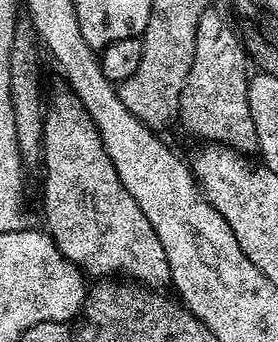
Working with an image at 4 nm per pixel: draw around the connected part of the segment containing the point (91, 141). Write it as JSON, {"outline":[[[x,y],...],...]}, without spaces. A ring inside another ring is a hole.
{"outline":[[[63,91],[55,95],[51,105],[49,102],[42,123],[42,157],[44,165],[46,161],[46,182],[42,185],[42,213],[46,216],[44,229],[54,240],[62,256],[89,276],[91,273],[94,279],[125,275],[131,282],[155,291],[166,287],[162,285],[169,286],[170,268],[164,255],[164,247],[160,247],[160,239],[156,231],[152,231],[136,199],[132,199],[124,183],[120,183],[120,175],[116,175],[116,167],[100,139],[94,120],[74,93]]]}

